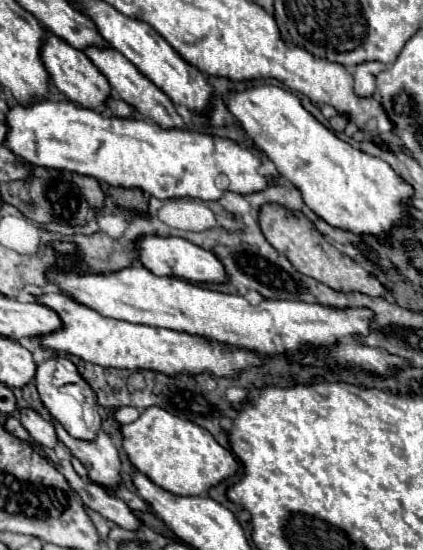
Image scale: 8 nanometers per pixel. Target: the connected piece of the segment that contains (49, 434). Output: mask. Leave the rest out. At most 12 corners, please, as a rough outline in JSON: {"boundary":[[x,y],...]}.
{"boundary":[[24,408],[22,426],[38,444],[58,444],[54,426],[38,412]]}

